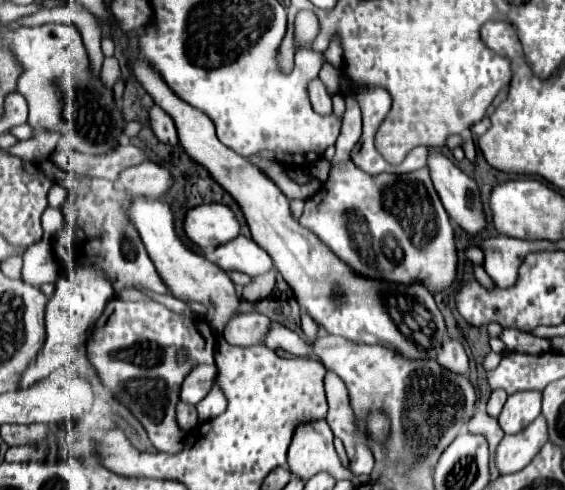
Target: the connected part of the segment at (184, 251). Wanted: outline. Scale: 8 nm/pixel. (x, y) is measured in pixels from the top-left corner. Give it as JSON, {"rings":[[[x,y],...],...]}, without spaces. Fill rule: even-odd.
{"rings":[[[131,198],[131,204],[127,206],[127,220],[129,224],[139,232],[141,242],[153,260],[157,272],[163,276],[167,288],[171,288],[171,294],[181,300],[199,300],[209,304],[207,320],[217,330],[223,332],[225,322],[237,312],[239,296],[235,286],[231,284],[231,278],[227,272],[223,272],[219,266],[211,264],[205,256],[195,254],[177,234],[175,230],[175,212],[173,206],[161,200],[153,198]]]}

